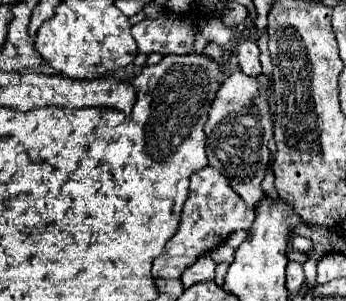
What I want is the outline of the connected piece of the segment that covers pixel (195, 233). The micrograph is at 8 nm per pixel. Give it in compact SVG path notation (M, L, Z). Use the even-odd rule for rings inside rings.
M204 167L190 177L190 195L182 209L182 221L178 233L166 243L164 253L154 259L154 279L180 279L186 267L190 267L200 255L222 245L236 229L248 229L254 221L254 211L242 203L242 197L230 187L230 181L214 167Z

